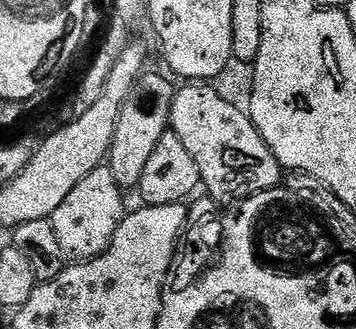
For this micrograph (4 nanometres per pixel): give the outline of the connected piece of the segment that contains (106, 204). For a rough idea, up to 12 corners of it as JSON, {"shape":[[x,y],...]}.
{"shape":[[107,165],[51,217],[69,260],[104,254],[125,192]]}

